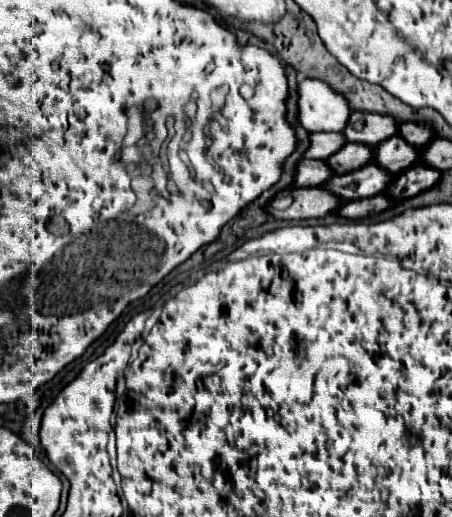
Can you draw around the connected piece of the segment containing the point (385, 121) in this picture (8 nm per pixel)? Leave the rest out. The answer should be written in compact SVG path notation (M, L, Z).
M354 111L342 135L346 137L348 143L366 143L368 147L374 147L382 139L392 137L394 131L398 131L398 123L388 115Z

